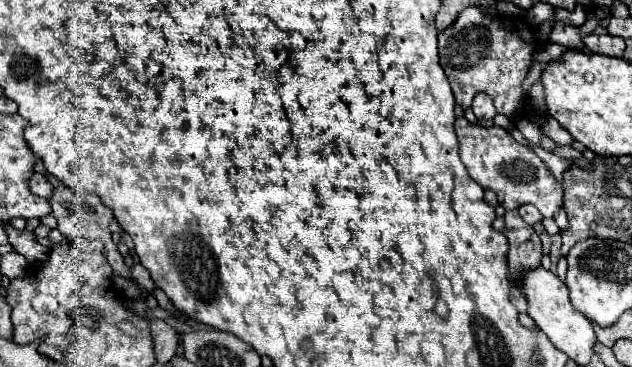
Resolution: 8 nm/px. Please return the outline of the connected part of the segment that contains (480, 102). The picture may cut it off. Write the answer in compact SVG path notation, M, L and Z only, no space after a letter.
M477 94L473 98L473 112L477 118L493 118L497 112L495 112L495 106L493 106L493 100L487 96L487 94Z

